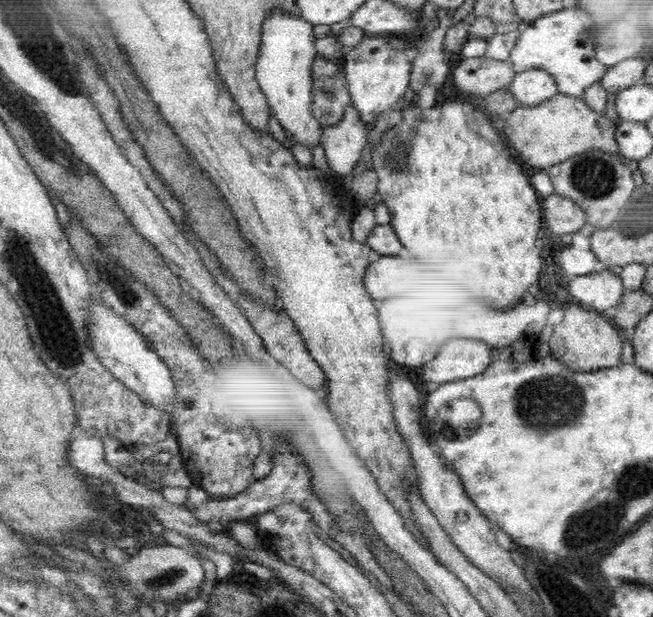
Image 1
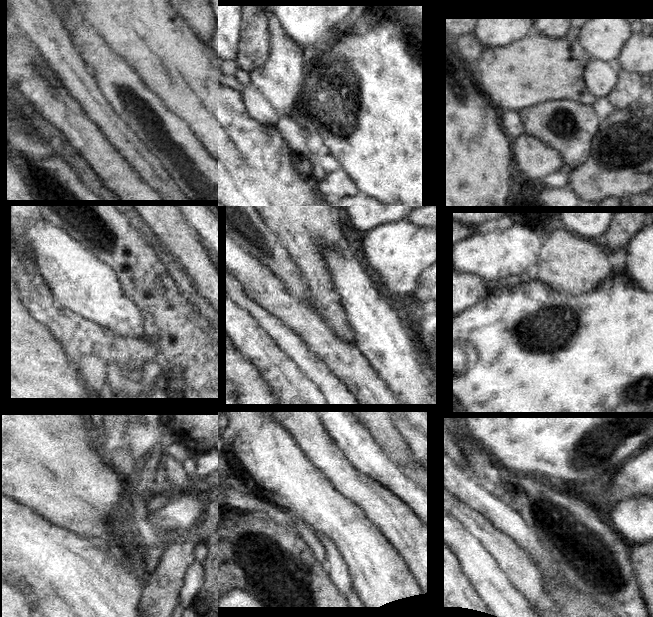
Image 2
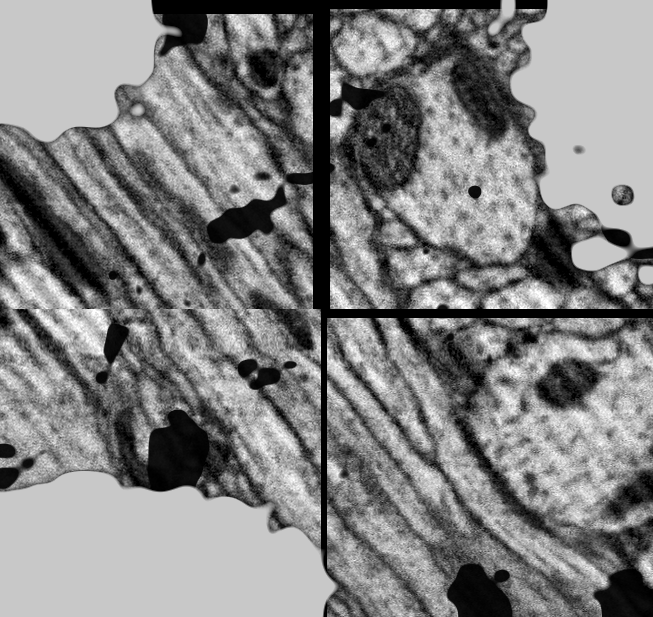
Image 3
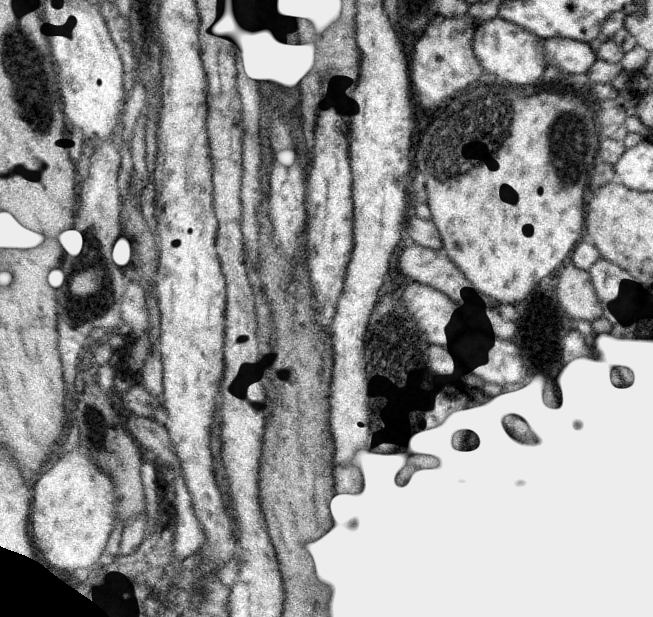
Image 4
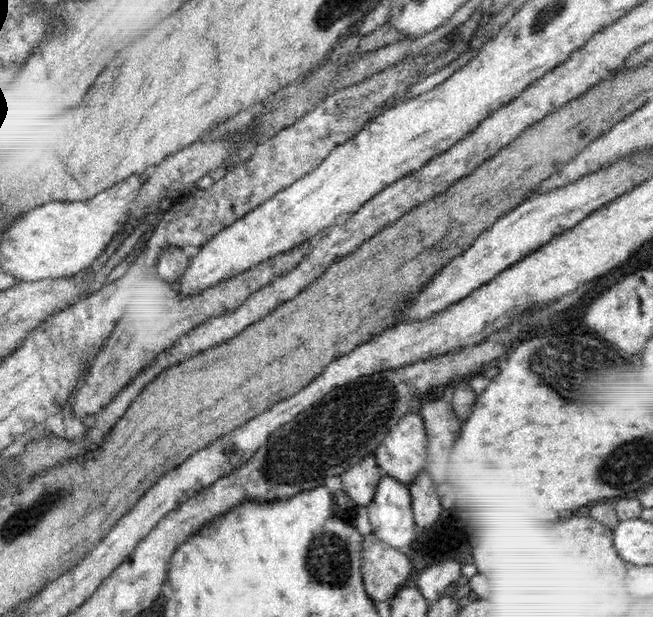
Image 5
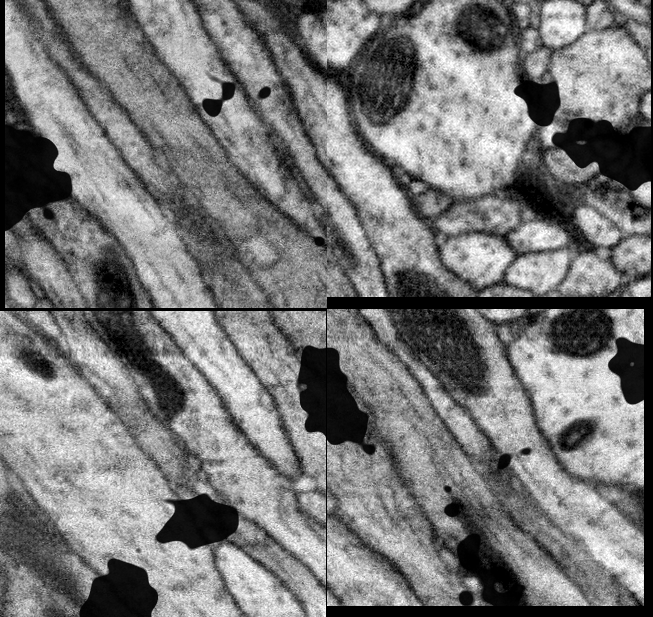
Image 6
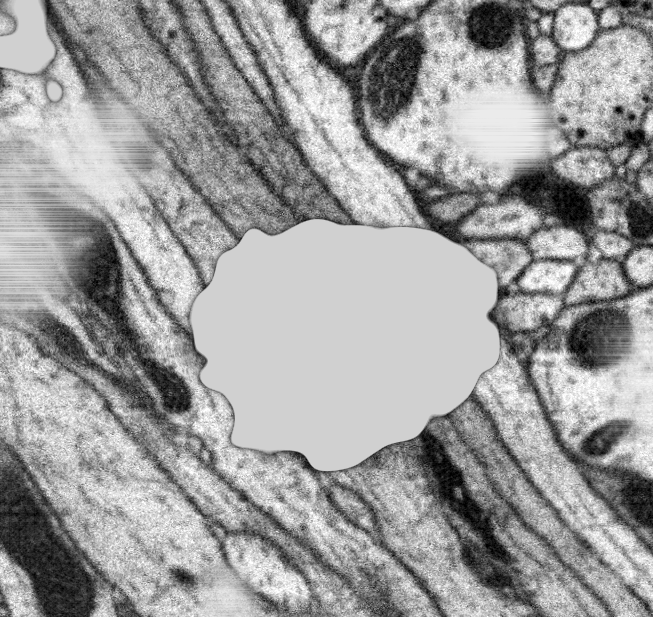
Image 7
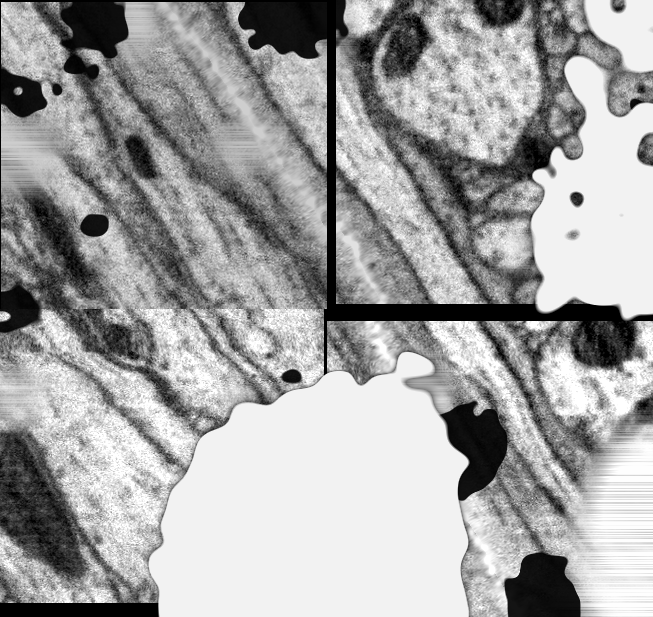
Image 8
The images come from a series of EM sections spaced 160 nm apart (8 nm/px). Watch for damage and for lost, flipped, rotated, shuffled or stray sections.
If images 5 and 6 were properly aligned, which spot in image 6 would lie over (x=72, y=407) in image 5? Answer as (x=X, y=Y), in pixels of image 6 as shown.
(x=427, y=598)

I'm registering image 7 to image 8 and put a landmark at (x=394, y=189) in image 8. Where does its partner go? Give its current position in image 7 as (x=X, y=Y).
(x=389, y=201)

